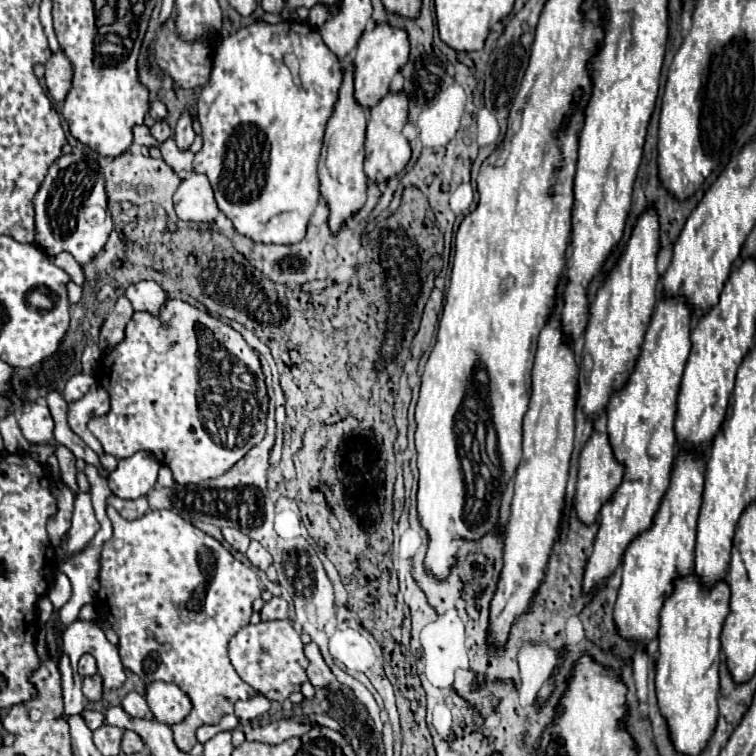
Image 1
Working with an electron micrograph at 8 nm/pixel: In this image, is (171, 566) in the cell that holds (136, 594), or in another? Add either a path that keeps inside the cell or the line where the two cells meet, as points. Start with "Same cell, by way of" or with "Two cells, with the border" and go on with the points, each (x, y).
Same cell, by way of (146, 590), (155, 580)

